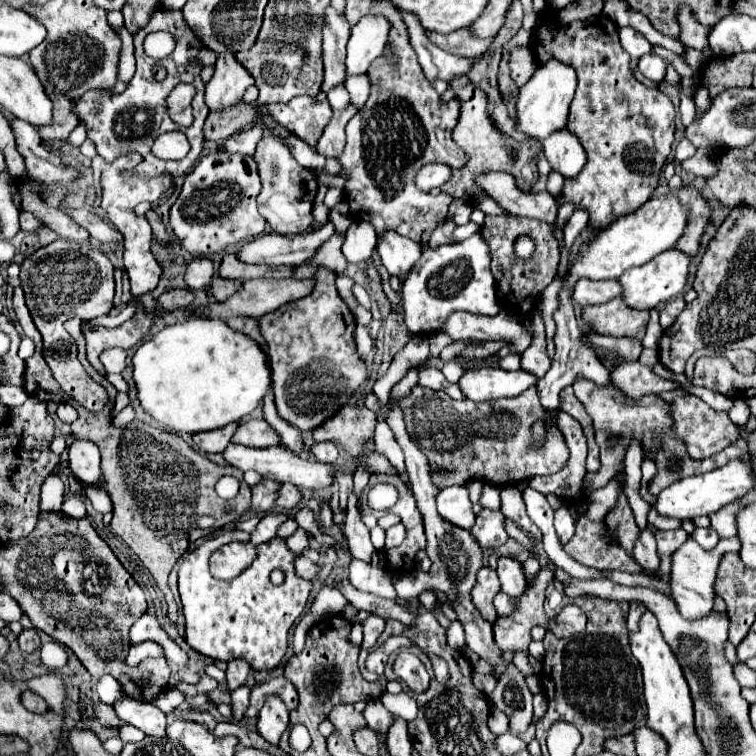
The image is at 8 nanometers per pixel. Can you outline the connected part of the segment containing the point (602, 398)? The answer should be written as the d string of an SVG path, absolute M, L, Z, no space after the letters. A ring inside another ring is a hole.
M577 377L577 381L573 383L573 389L575 389L577 399L585 405L587 413L593 419L595 441L597 441L597 445L601 449L601 469L595 471L595 473L587 473L587 477L585 477L585 489L587 491L599 489L599 487L607 485L611 481L611 477L619 469L623 469L623 459L625 459L625 451L627 451L629 441L631 441L631 433L641 435L645 429L653 429L653 431L657 431L657 433L663 435L663 447L665 447L665 451L661 453L661 459L667 459L669 453L677 455L681 469L671 473L675 477L683 477L683 471L685 471L685 475L697 475L697 473L713 471L715 465L725 465L729 459L733 459L733 455L739 455L739 457L749 455L745 439L739 437L735 443L731 443L721 453L715 453L715 455L711 455L707 459L701 459L701 461L693 461L693 459L689 459L685 455L685 445L673 437L673 433L671 433L671 411L669 411L669 405L659 395L643 395L639 399L631 399L621 389L617 389L613 383L601 387L601 385L597 385L597 383L593 383L593 381L585 379L585 377ZM609 445L613 445L613 449L609 449Z

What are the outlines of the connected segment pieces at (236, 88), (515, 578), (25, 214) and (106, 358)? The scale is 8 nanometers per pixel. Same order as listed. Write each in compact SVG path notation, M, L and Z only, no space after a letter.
M219 53L215 73L205 89L205 103L209 109L229 107L243 97L247 87L253 85L253 75L237 63L233 53Z
M499 557L497 575L501 581L501 591L511 597L519 597L527 587L525 575L523 575L523 565L517 559Z
M21 211L19 223L21 223L23 231L37 231L39 227L43 227L43 223L33 213L29 213L29 211Z
M113 348L104 351L100 355L107 374L120 374L121 370L127 366L127 352L123 349Z

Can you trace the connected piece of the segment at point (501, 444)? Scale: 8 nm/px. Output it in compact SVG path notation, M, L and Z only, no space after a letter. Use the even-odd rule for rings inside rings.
M415 385L413 391L399 401L399 405L401 405L401 411L403 411L407 433L413 437L413 443L425 453L425 457L429 459L429 465L431 467L451 469L459 477L459 479L453 479L453 481L439 481L437 477L433 477L433 483L439 489L445 489L449 485L465 485L473 479L489 481L489 483L495 483L497 487L501 487L503 483L505 485L515 485L515 483L521 483L525 479L533 477L533 475L557 473L557 471L561 471L561 467L565 467L565 461L569 459L569 449L565 445L565 439L563 439L561 431L555 427L555 417L551 421L547 443L537 451L529 449L529 443L531 443L529 429L531 429L533 421L545 417L545 411L541 409L535 387L527 389L519 397L497 399L497 401L489 401L489 403L473 403L473 401L453 401L453 399L449 399L449 395L445 391L433 391L433 389ZM505 471L507 471L507 479L483 479L483 477L503 475Z

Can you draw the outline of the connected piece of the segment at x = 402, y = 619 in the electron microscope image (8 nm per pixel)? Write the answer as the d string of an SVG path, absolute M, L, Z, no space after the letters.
M343 581L339 585L339 591L343 593L343 597L355 607L355 609L365 609L369 613L375 613L383 619L397 619L399 623L403 623L405 627L413 627L415 625L415 615L407 609L407 607L401 607L397 605L395 601L391 599L383 599L383 597L377 597L373 593L363 593L363 591L357 591L351 587L349 581Z

